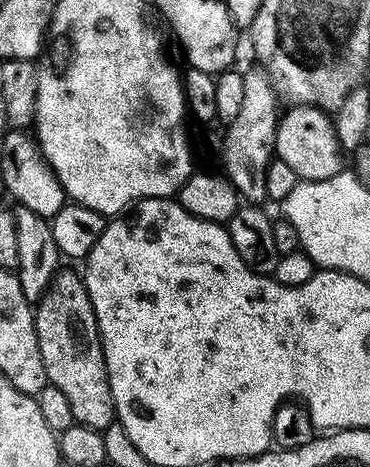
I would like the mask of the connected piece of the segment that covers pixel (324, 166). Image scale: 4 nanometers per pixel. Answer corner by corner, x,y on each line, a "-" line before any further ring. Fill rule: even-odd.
295,106
286,111
286,114
284,111
280,115
277,123
276,157
286,162
291,172
295,172
297,179
303,182
327,180
340,174
343,169
343,151
337,139
334,119
318,106

